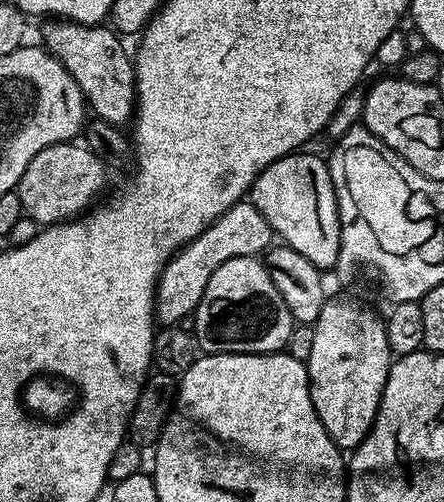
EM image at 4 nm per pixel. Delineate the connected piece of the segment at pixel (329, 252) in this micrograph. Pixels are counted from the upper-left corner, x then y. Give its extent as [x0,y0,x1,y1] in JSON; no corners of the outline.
[250,150,339,270]

